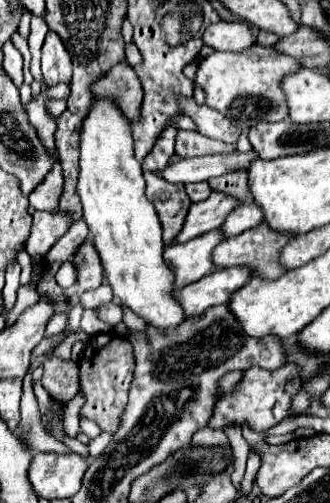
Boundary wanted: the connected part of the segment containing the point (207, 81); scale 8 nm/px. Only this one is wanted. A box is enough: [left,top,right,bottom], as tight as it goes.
[194,45,298,131]

